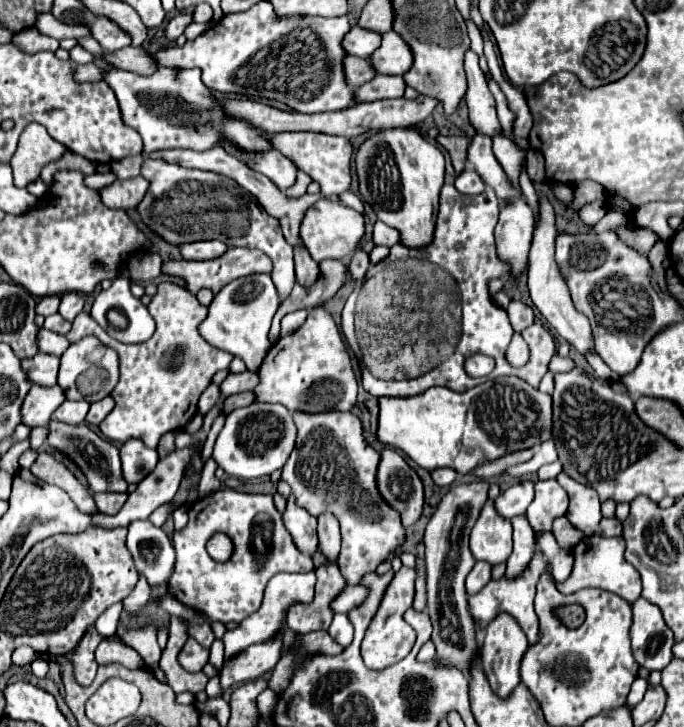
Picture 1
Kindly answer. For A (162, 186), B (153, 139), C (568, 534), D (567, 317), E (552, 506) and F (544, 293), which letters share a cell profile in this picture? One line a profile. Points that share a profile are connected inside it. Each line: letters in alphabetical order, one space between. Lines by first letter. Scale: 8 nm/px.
A
B
C
D F
E

